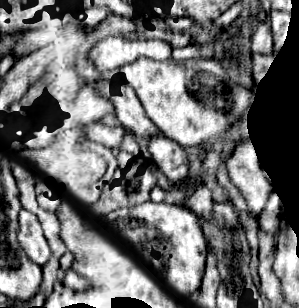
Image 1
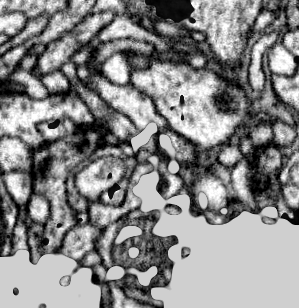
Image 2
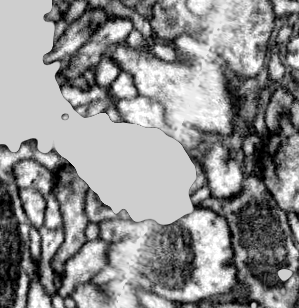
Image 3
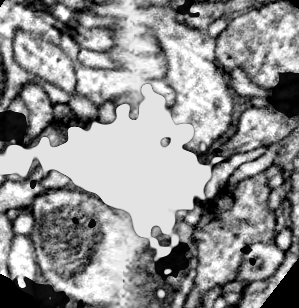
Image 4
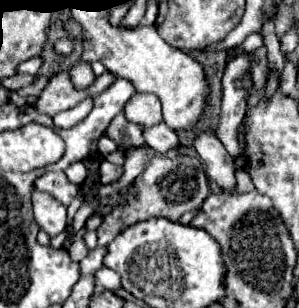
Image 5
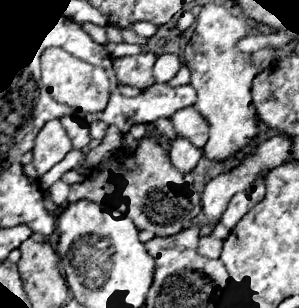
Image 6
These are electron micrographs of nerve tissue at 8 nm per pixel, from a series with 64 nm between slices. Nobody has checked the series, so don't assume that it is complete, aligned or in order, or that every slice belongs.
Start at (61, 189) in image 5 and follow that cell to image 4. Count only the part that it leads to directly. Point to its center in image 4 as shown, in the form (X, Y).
(41, 116)

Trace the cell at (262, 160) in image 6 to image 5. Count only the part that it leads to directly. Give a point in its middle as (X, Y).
(221, 167)

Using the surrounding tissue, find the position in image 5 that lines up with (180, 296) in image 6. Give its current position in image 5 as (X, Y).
(243, 240)

